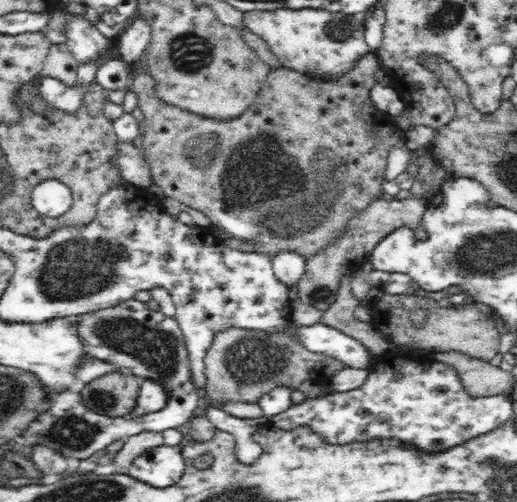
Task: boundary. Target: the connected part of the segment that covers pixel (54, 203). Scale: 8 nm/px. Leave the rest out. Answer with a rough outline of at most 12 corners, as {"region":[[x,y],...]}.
{"region":[[42,181],[32,189],[31,204],[46,216],[62,216],[64,183]]}

